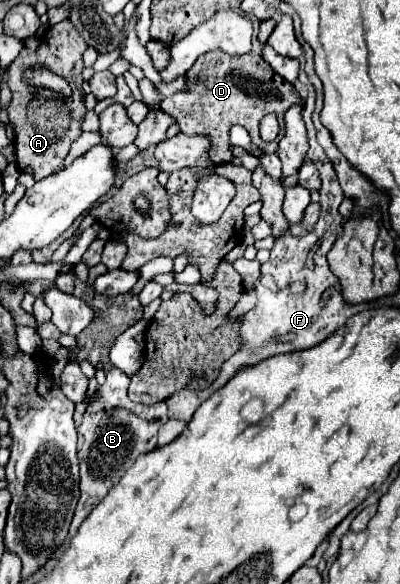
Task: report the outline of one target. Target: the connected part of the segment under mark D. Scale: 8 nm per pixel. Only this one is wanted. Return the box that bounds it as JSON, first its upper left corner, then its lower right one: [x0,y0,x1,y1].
[160,17,300,163]

